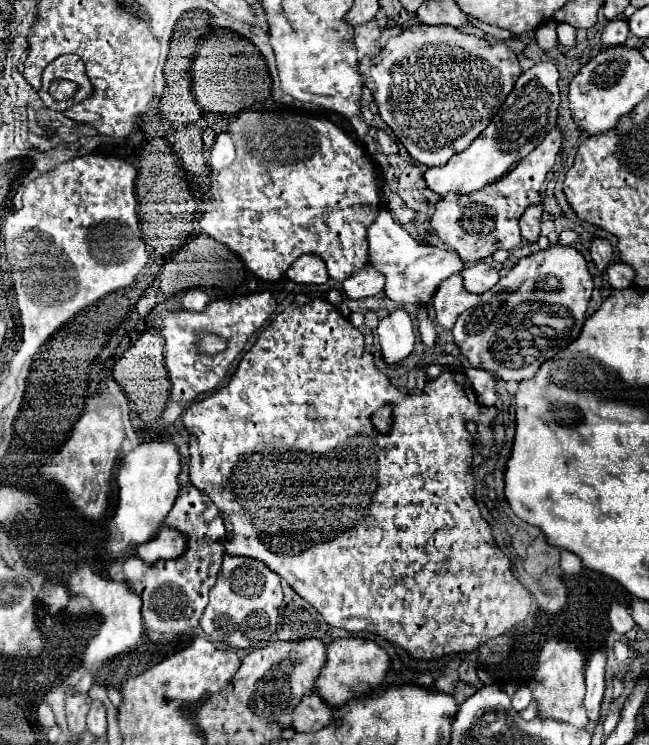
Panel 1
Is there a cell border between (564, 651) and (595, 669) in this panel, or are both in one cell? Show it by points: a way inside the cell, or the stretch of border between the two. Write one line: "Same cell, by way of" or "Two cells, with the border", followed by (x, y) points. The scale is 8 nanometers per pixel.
Two cells, with the border (588, 656), (587, 664), (585, 665), (586, 694), (584, 697), (584, 708), (586, 708), (589, 720)

